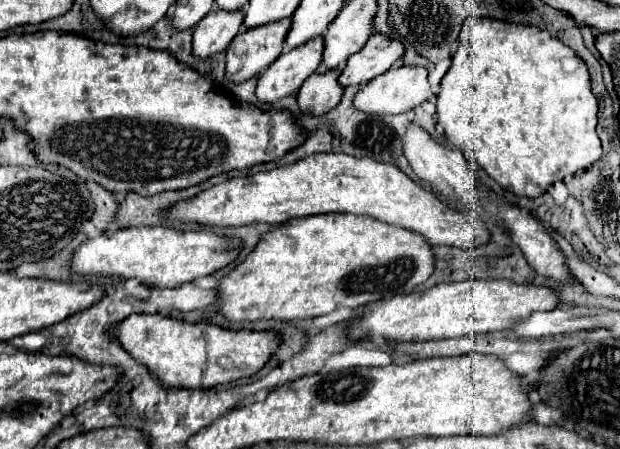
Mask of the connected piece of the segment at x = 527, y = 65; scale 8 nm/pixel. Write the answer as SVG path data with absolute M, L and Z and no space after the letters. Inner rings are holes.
M470 16L470 18L464 20L458 42L460 44L458 44L458 50L454 52L454 56L452 56L452 66L440 82L436 108L438 108L438 122L444 126L448 142L452 146L460 148L467 162L469 157L472 157L471 161L476 159L477 163L488 172L488 176L494 178L504 190L510 190L518 196L540 196L556 180L564 180L568 174L576 174L580 168L592 166L602 156L602 142L596 134L598 100L596 100L596 96L592 94L592 88L590 88L588 68L586 68L584 60L572 48L568 48L564 42L556 40L556 36L552 36L550 32L544 32L542 28L532 28L532 26L524 26L524 24L512 24L512 22L482 18L482 16Z

